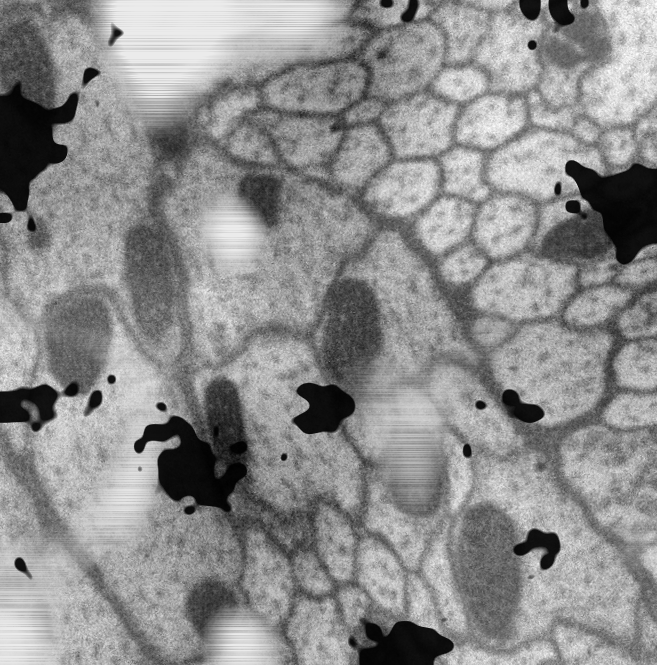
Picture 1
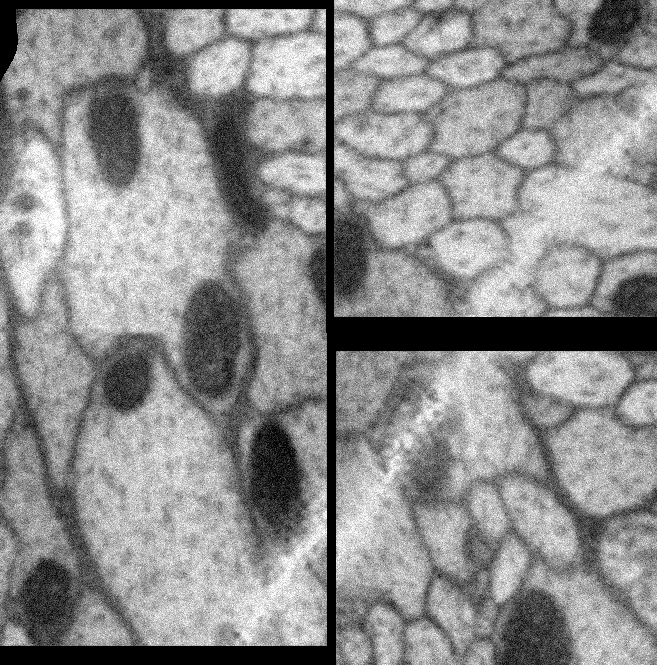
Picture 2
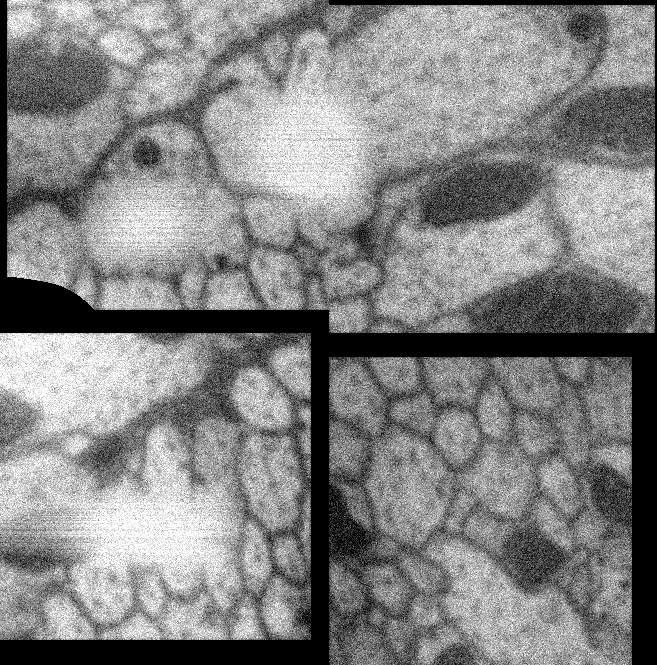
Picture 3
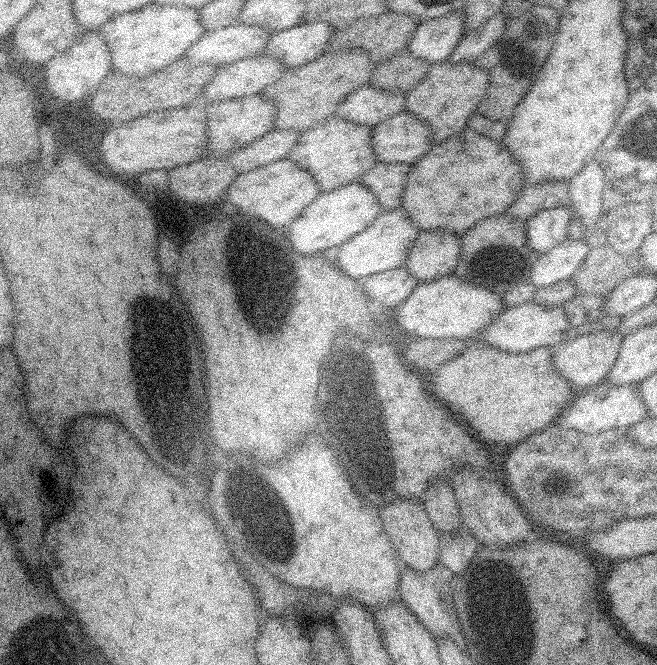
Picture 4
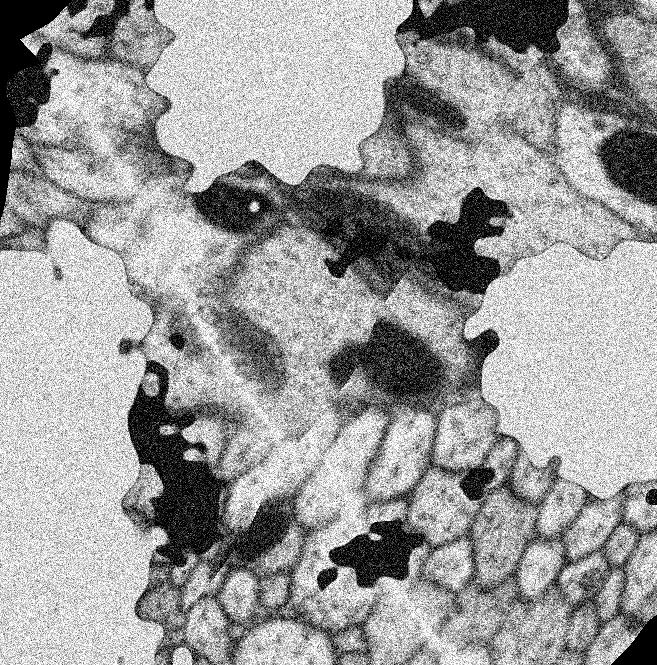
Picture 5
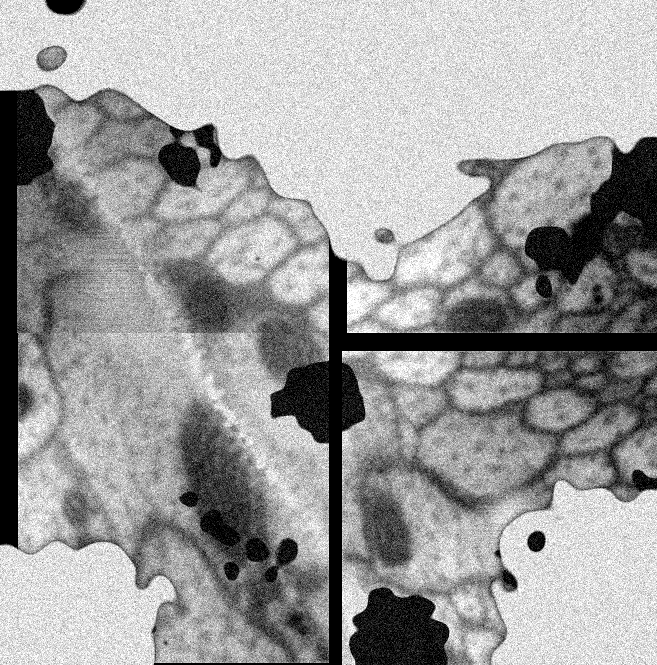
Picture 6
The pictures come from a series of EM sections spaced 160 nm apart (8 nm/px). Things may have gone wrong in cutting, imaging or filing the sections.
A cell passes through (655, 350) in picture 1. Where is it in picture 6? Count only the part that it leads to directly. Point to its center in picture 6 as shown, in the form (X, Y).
(554, 411)

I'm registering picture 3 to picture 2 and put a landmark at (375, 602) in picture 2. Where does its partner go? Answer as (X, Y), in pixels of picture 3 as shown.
(408, 263)

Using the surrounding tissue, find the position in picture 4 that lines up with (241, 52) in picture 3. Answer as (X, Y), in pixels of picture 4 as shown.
(451, 375)

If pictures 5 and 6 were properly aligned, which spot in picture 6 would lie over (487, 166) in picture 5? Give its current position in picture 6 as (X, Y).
(105, 435)

